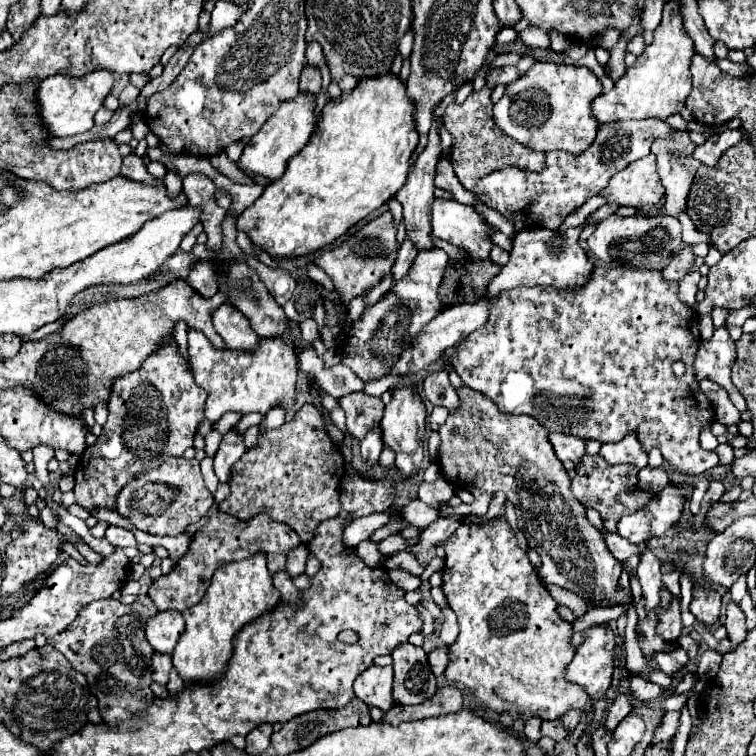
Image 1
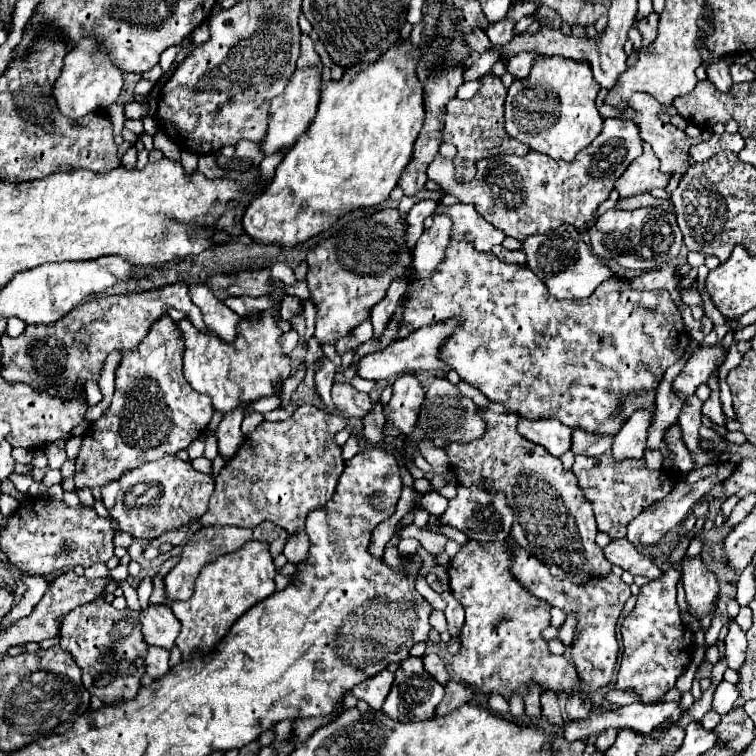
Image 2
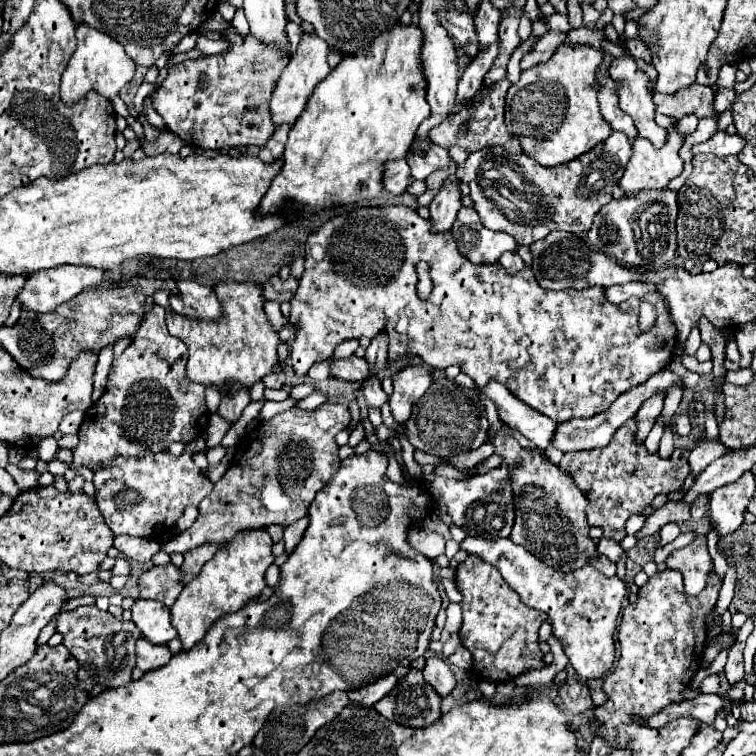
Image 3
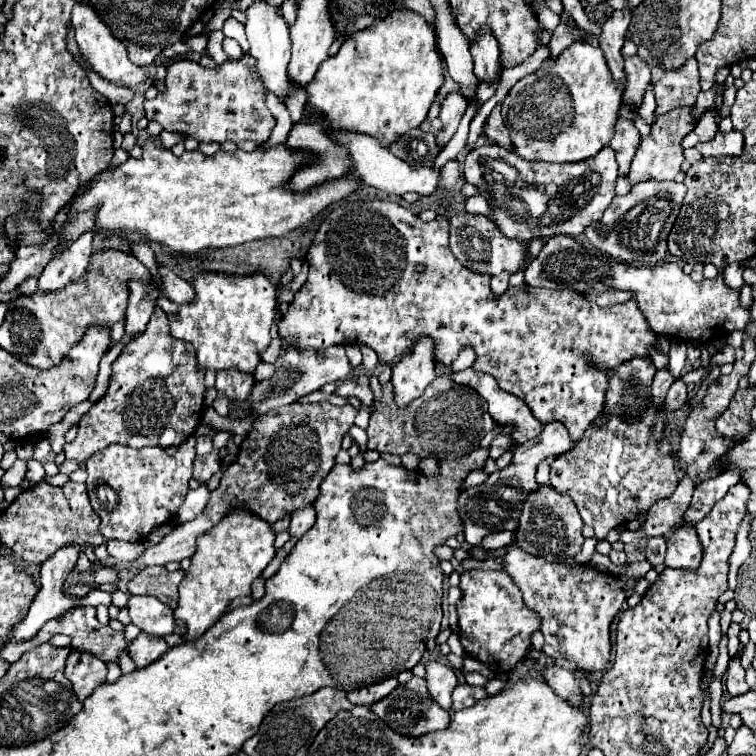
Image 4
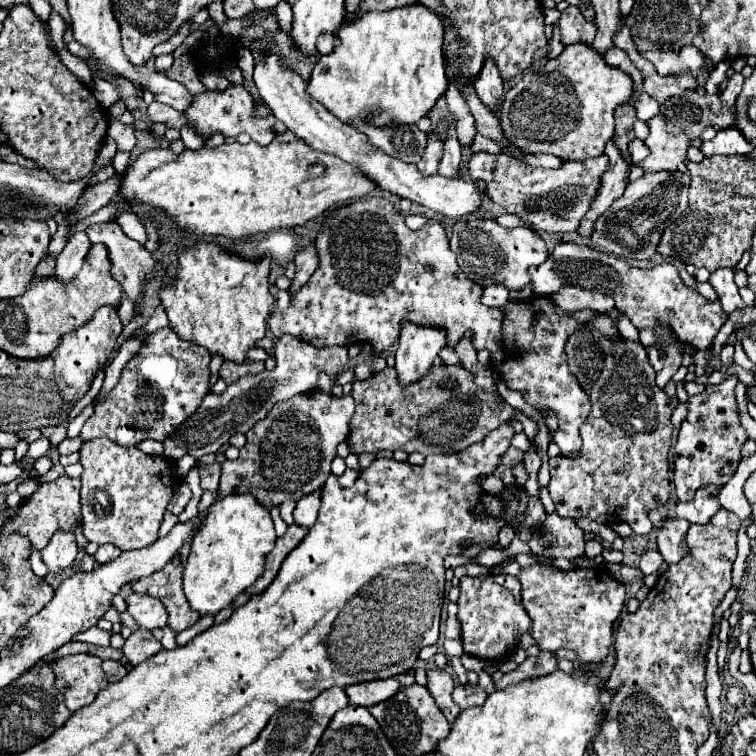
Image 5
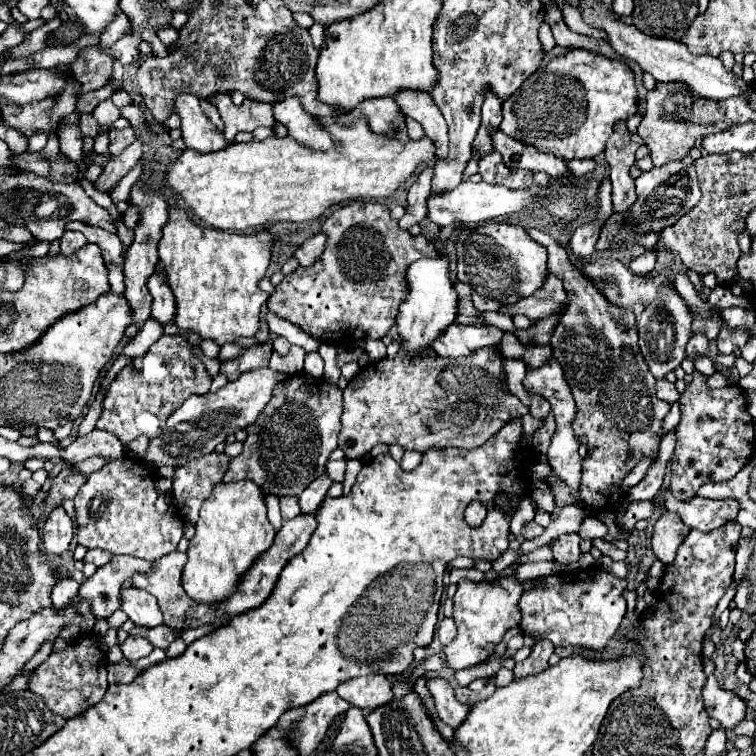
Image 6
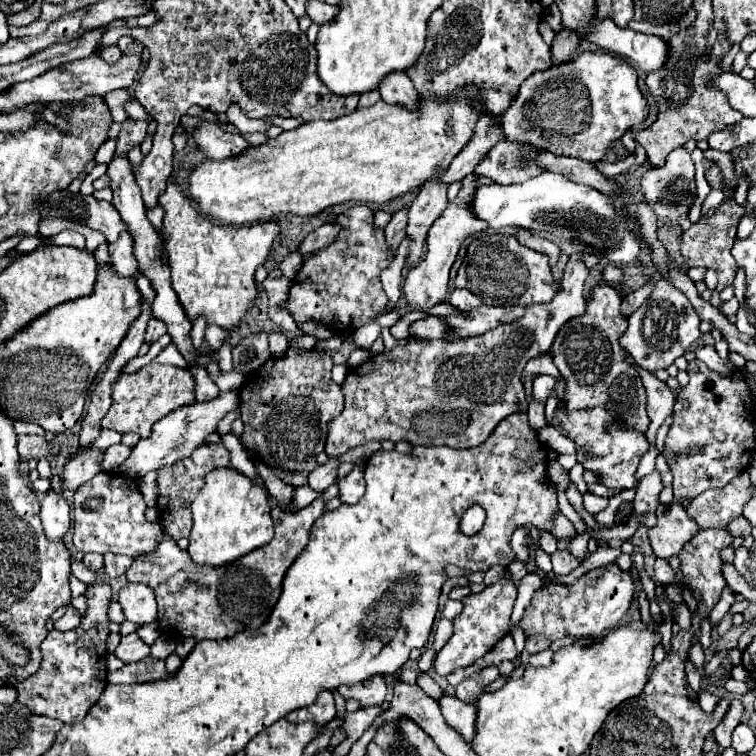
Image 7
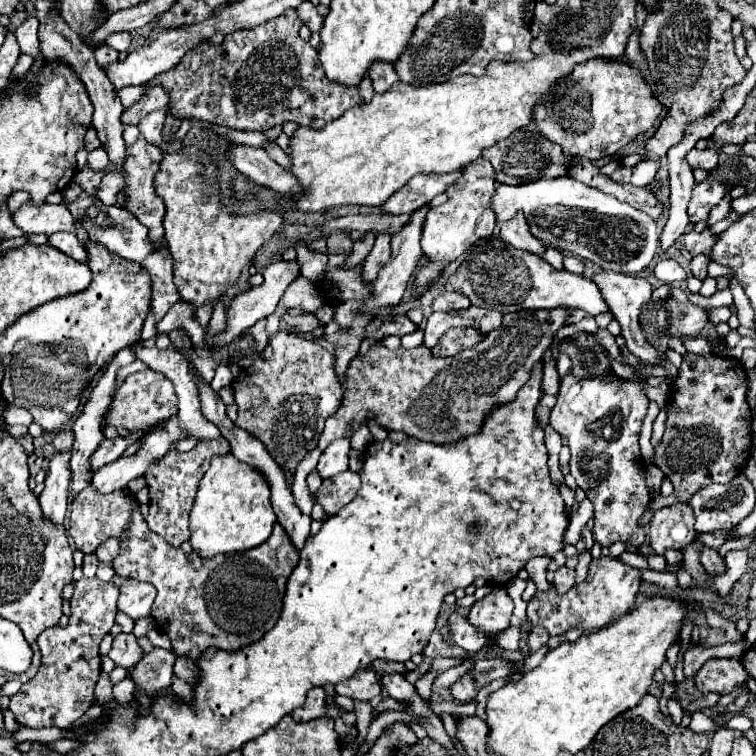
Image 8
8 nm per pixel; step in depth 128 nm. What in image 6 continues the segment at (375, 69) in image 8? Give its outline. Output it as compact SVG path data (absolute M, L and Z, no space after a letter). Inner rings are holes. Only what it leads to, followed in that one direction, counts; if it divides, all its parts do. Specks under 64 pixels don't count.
M402 92L402 96L396 96L394 100L402 108L404 116L418 120L422 124L426 136L434 140L436 158L446 160L448 152L450 152L448 124L444 120L440 108L434 104L434 100L430 96L422 96L422 92Z

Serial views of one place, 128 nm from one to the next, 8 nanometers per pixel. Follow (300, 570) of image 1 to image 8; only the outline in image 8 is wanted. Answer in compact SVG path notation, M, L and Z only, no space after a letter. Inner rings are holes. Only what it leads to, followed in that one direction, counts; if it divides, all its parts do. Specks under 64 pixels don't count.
M342 438L342 440L336 440L334 444L330 444L322 452L318 468L316 468L320 478L326 480L326 478L336 476L338 472L346 470L348 468L348 452L350 452L350 440L348 438Z

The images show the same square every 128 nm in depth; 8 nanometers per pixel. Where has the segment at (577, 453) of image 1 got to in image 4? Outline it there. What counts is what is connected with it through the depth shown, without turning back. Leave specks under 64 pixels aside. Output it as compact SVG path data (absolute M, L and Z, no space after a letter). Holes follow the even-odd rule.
M468 368L462 372L454 372L452 380L456 384L474 388L490 404L490 416L498 424L514 424L512 436L520 444L542 434L544 424L536 420L526 402L522 402L522 398L518 396L510 396L510 392L504 392L492 376L476 374L472 368Z

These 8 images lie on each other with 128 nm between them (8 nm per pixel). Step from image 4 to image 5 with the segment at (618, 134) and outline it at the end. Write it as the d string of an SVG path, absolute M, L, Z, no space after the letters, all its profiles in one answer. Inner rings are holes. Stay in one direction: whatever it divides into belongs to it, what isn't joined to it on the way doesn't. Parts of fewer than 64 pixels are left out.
M608 140L604 154L610 158L610 168L608 168L606 176L602 176L602 192L598 192L598 196L594 198L594 208L590 208L590 216L586 216L586 224L582 224L582 228L578 228L578 234L582 234L582 236L590 236L590 232L594 228L594 220L606 208L610 208L610 204L618 196L622 196L622 192L626 190L626 178L630 174L630 164L622 156L622 152L614 144L614 140Z

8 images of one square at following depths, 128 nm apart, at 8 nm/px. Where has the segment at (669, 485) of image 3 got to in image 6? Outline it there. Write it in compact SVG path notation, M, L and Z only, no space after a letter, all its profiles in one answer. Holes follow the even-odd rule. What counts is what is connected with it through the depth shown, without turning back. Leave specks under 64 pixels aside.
M526 228L526 232L532 240L548 248L548 270L560 276L568 292L570 304L560 314L560 324L554 330L550 346L574 392L578 412L572 428L576 436L584 436L588 442L588 460L582 464L580 486L570 490L558 476L550 484L556 504L552 518L556 520L568 504L582 504L592 516L606 510L616 512L626 498L622 494L630 492L630 488L622 486L626 474L644 458L656 462L662 422L670 412L670 404L656 396L656 378L648 370L638 346L634 312L614 308L588 280L582 280L578 268L570 264L566 250L546 232L538 228Z

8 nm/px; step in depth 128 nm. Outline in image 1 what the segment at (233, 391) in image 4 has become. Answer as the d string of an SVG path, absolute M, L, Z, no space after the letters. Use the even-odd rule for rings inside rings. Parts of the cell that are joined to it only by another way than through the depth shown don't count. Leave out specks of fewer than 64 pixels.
M234 430L224 434L224 438L220 442L220 448L214 456L214 472L220 478L220 482L230 480L232 466L242 458L244 452L246 452L246 446L244 446L244 440L242 440L240 434L236 434Z

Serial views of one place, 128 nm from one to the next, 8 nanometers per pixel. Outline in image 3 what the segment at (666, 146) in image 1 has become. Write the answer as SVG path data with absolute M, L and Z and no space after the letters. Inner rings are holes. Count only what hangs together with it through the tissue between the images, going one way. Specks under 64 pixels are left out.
M616 58L610 74L614 74L620 82L620 108L634 120L638 136L650 140L656 148L662 148L668 140L668 132L654 120L656 106L652 94L648 92L648 80L642 78L642 70L632 58Z

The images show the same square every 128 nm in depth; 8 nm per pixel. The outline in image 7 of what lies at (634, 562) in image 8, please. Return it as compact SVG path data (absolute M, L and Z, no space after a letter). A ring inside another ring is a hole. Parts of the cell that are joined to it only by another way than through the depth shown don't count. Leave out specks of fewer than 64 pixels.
M609 546L599 547L595 552L586 556L574 572L566 574L566 576L556 576L554 572L548 572L546 576L552 580L552 582L562 582L562 584L572 584L578 576L583 576L590 570L606 566L610 563L615 562L615 560L621 555L620 548L612 548Z

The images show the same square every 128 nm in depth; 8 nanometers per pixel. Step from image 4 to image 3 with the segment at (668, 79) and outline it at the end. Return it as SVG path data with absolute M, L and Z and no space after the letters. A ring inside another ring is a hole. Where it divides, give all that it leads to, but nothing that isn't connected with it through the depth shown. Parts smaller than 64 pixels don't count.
M692 84L690 88L684 88L676 94L654 94L656 112L684 118L688 114L694 114L696 118L712 118L714 116L714 90L710 86Z

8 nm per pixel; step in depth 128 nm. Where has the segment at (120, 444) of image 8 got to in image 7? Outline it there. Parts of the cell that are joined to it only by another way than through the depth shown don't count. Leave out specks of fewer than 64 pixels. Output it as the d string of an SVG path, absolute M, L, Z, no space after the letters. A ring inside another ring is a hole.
M86 452L82 456L76 456L72 462L64 466L62 486L66 490L76 490L80 488L80 484L92 480L100 472L98 468L100 460L102 460L102 452Z

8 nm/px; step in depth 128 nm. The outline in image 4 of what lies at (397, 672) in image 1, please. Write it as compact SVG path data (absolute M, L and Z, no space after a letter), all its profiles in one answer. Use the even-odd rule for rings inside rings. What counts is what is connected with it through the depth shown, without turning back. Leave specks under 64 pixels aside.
M414 676L406 684L398 684L398 688L394 692L390 692L390 696L378 700L378 704L374 704L370 708L390 728L394 728L396 732L408 734L408 736L422 736L422 734L432 732L432 730L448 728L448 724L450 724L450 714L432 700L430 692L426 688L426 680L424 678L418 678L418 676Z

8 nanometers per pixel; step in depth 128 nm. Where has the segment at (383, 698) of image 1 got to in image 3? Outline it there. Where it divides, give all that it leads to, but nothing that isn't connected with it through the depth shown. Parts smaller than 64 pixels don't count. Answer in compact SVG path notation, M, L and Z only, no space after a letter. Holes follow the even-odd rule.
M388 674L384 676L382 680L376 680L374 684L368 684L364 688L358 688L354 692L348 692L350 694L350 700L360 704L360 706L374 706L378 700L382 700L392 688L396 686L396 676L394 674Z

